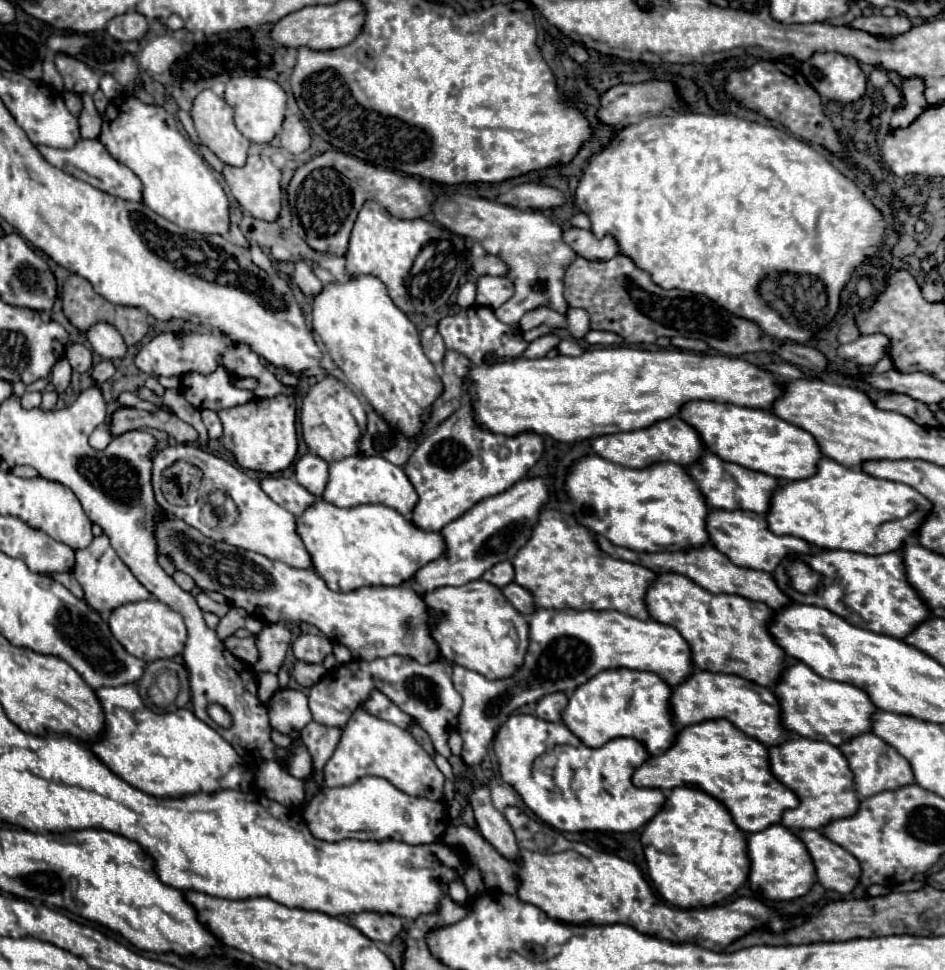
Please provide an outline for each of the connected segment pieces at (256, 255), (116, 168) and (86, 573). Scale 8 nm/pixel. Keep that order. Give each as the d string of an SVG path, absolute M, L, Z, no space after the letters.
M249 246L249 252L251 252L251 258L253 258L253 262L259 266L259 268L263 268L263 270L269 270L271 266L273 266L273 262L271 262L271 258L269 256L265 256L263 252L261 252L261 248L259 246Z
M79 140L75 148L71 150L61 150L61 148L51 148L51 146L39 146L41 156L55 168L111 194L123 200L139 202L141 200L141 180L121 162L117 162L99 140Z
M101 534L99 538L93 538L93 542L87 548L75 552L75 566L73 566L71 574L81 584L83 592L85 592L85 602L97 612L111 612L121 604L151 598L147 588L131 574L131 570L117 556L117 552L113 550L113 546L105 534Z

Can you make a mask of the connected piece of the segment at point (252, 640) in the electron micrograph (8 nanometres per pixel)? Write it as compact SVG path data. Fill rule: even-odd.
M251 620L251 636L247 636L247 638L235 638L235 636L231 636L231 638L227 638L225 640L225 648L233 654L233 656L237 656L237 658L241 658L243 662L247 662L247 664L255 664L257 660L259 660L259 650L257 650L257 634L261 632L261 628L263 628L263 622L259 620Z

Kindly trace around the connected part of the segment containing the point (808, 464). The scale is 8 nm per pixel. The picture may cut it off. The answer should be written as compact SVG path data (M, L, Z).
M691 400L681 406L679 418L693 426L699 432L705 448L721 460L769 474L783 482L813 476L821 458L819 446L809 432L777 418L773 412L763 408L743 408L735 404Z

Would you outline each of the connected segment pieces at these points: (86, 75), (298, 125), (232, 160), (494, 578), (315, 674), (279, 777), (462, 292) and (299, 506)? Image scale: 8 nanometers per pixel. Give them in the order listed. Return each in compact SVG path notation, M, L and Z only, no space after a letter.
M55 54L55 66L65 80L65 90L77 94L95 94L95 90L99 88L99 76L89 70L85 62L77 62L77 58L69 58L67 54Z
M287 116L283 122L283 128L279 132L279 142L281 142L283 150L287 150L291 154L301 154L309 148L311 136L309 136L309 130L305 128L305 124L297 116Z
M203 90L195 100L193 100L193 108L191 108L191 118L195 122L195 130L199 134L199 140L203 146L207 146L221 162L225 162L227 166L245 166L247 162L247 152L251 142L235 128L233 124L233 110L231 106L217 94L213 94L211 90Z
M499 562L493 568L489 568L481 578L497 588L503 588L513 582L513 566L511 566L511 562Z
M295 662L293 670L291 670L291 676L303 688L311 688L313 684L317 684L323 674L325 674L323 666L319 666L319 664L305 664L305 662Z
M265 760L255 770L257 786L275 802L299 808L303 804L303 780L297 780L285 772L285 768L275 760Z
M467 282L467 284L463 284L463 286L459 288L459 292L457 292L457 304L459 304L461 308L469 308L469 306L475 304L475 296L477 296L475 284L473 284L473 282Z
M265 476L259 480L259 486L273 502L277 502L295 516L299 516L315 500L313 494L309 494L301 484L297 484L291 478Z

